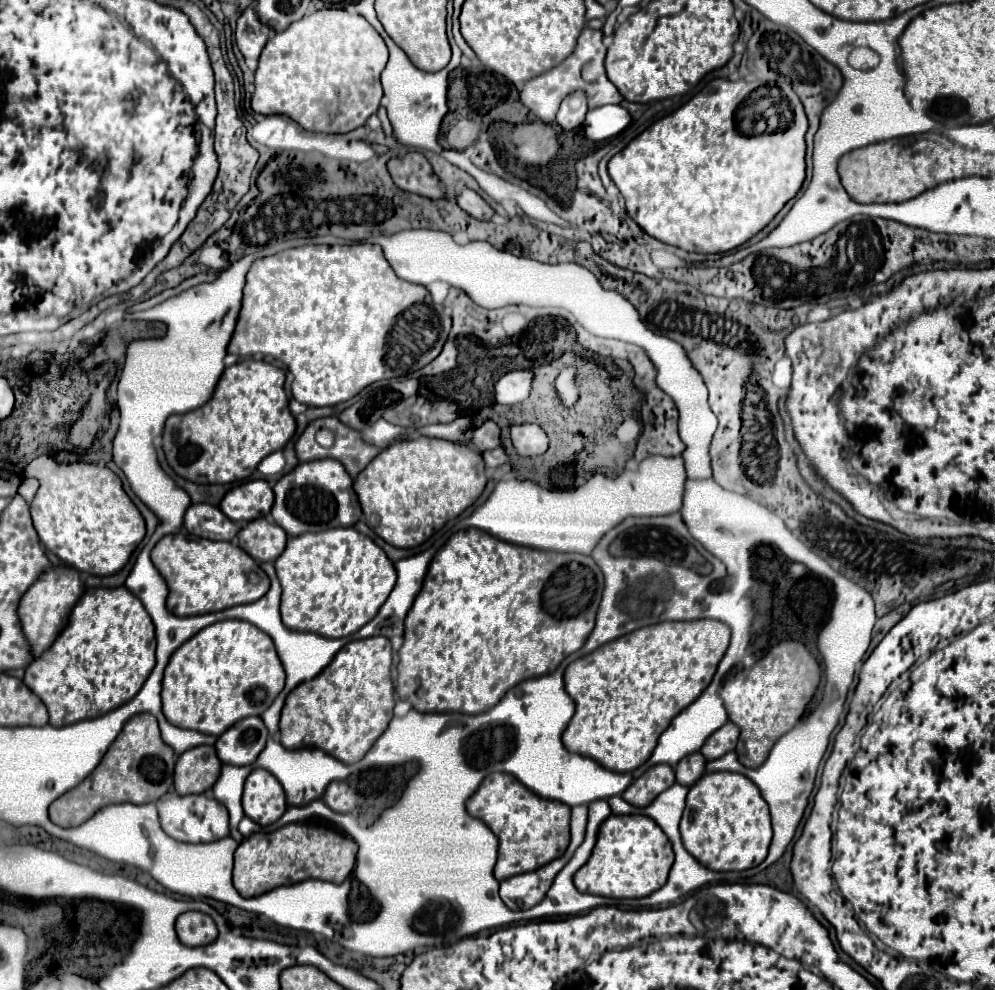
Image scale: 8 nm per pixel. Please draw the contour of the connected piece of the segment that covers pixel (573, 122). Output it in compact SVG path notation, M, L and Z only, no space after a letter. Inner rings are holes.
M576 90L576 92L570 92L570 94L562 100L560 110L558 110L558 114L556 114L556 122L558 122L564 130L574 130L574 128L582 126L586 112L588 112L586 96L584 96L584 92Z

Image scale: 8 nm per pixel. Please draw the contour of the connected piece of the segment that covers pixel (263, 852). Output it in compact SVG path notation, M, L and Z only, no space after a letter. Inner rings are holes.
M288 824L274 832L256 832L240 842L234 854L234 886L244 898L260 896L276 886L296 884L308 878L344 882L356 862L356 842L330 828L308 824Z

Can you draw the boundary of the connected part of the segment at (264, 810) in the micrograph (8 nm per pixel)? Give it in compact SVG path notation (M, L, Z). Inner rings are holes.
M258 768L246 778L242 806L248 818L260 826L274 824L288 808L282 784L268 770Z

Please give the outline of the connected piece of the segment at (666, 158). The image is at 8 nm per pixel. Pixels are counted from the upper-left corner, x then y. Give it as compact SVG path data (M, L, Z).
M716 78L712 82L708 82L688 104L684 104L682 108L678 108L676 112L664 116L662 120L654 122L652 126L648 126L640 136L636 136L622 152L618 152L616 156L612 156L612 160L608 162L608 174L612 178L612 182L618 186L624 202L626 202L626 210L628 216L650 236L654 236L660 242L678 246L686 252L700 252L700 254L724 254L730 252L738 246L742 246L744 242L748 242L754 234L758 234L766 224L772 222L772 218L782 210L782 206L796 196L796 192L802 188L804 176L806 176L806 164L804 164L804 152L806 152L806 142L804 142L804 134L808 130L808 120L804 114L804 108L798 102L792 102L794 94L790 84L782 86L768 86L762 80L736 80L730 82L726 78Z

